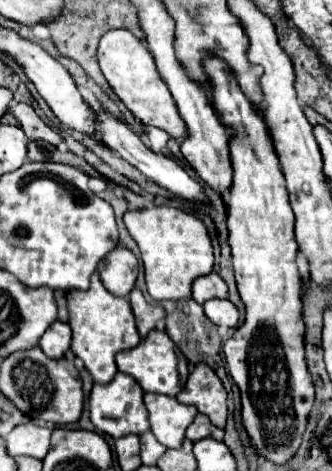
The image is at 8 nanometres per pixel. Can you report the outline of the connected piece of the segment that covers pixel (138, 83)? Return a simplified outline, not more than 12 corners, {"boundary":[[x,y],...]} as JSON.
{"boundary":[[132,32],[102,36],[98,62],[144,124],[184,138],[174,98]]}

